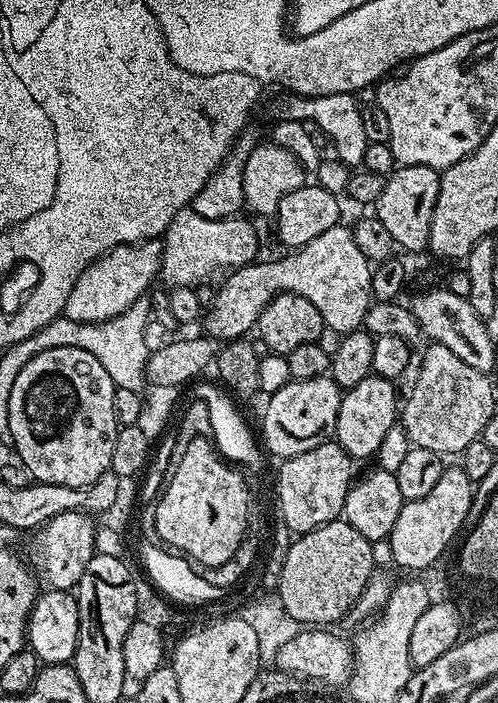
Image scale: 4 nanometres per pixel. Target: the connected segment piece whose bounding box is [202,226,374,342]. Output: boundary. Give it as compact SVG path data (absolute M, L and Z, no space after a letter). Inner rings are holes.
M337 226L326 230L318 238L314 238L295 254L288 254L285 260L276 260L273 264L260 264L253 262L245 264L242 268L229 271L224 280L224 285L216 292L216 297L207 305L202 316L203 331L212 338L227 342L237 337L247 337L248 331L257 327L262 310L271 302L279 292L296 292L314 302L324 319L324 327L332 327L334 330L347 334L355 332L364 323L364 315L373 302L371 280L373 276L373 265L362 254L353 236L353 229L346 226Z

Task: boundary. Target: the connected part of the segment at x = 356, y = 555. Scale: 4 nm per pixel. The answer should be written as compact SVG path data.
M343 518L334 519L312 532L297 535L289 546L278 587L284 616L292 622L297 620L300 626L332 626L335 620L343 621L374 575L372 548L373 541L362 538L362 534L358 534L358 530L354 530L354 526L350 526Z

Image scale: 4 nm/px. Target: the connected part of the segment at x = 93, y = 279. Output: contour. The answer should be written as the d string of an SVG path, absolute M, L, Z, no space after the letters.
M160 238L139 244L120 244L116 248L111 248L109 252L99 256L93 264L88 265L86 271L78 278L78 282L74 282L74 290L70 290L70 298L66 300L63 315L83 324L96 324L99 320L111 320L113 316L122 314L135 300L141 299L153 287L152 279L155 276L157 279L163 259L164 242Z

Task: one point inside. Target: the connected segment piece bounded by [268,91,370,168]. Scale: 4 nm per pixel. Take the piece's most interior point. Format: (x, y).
(340, 116)

